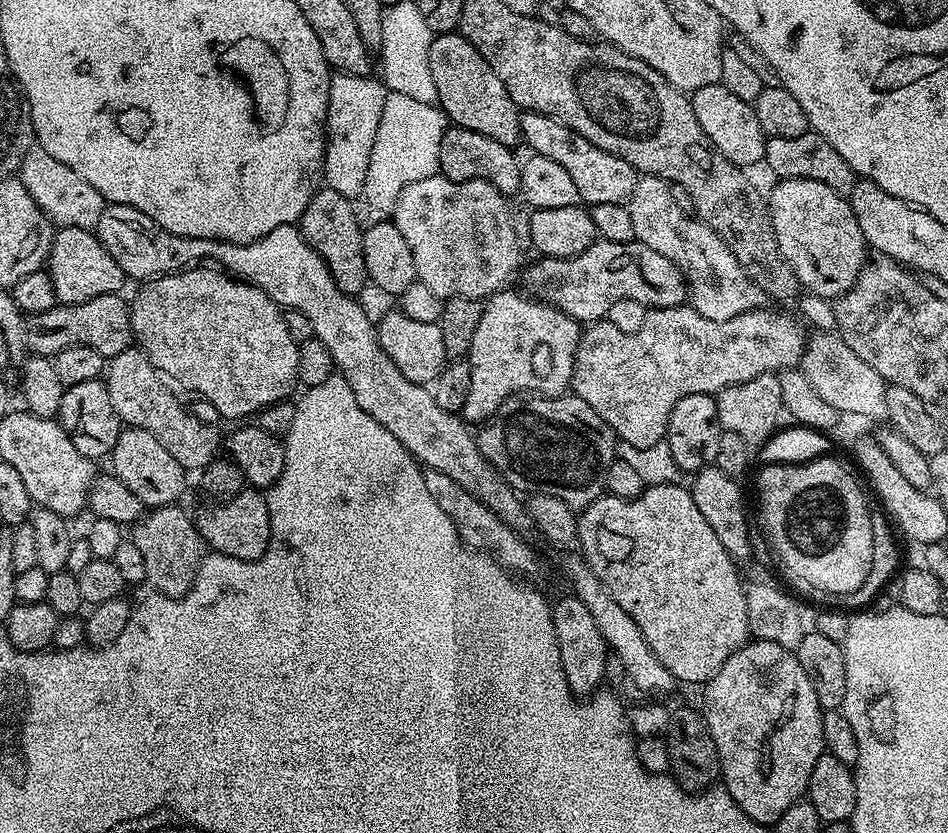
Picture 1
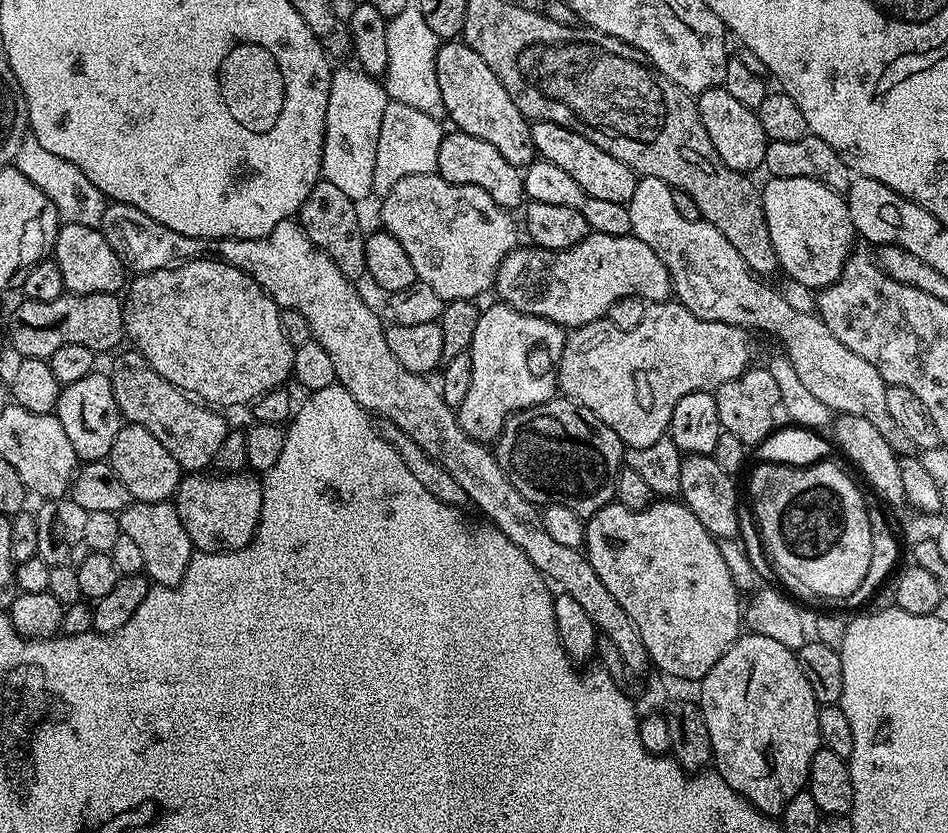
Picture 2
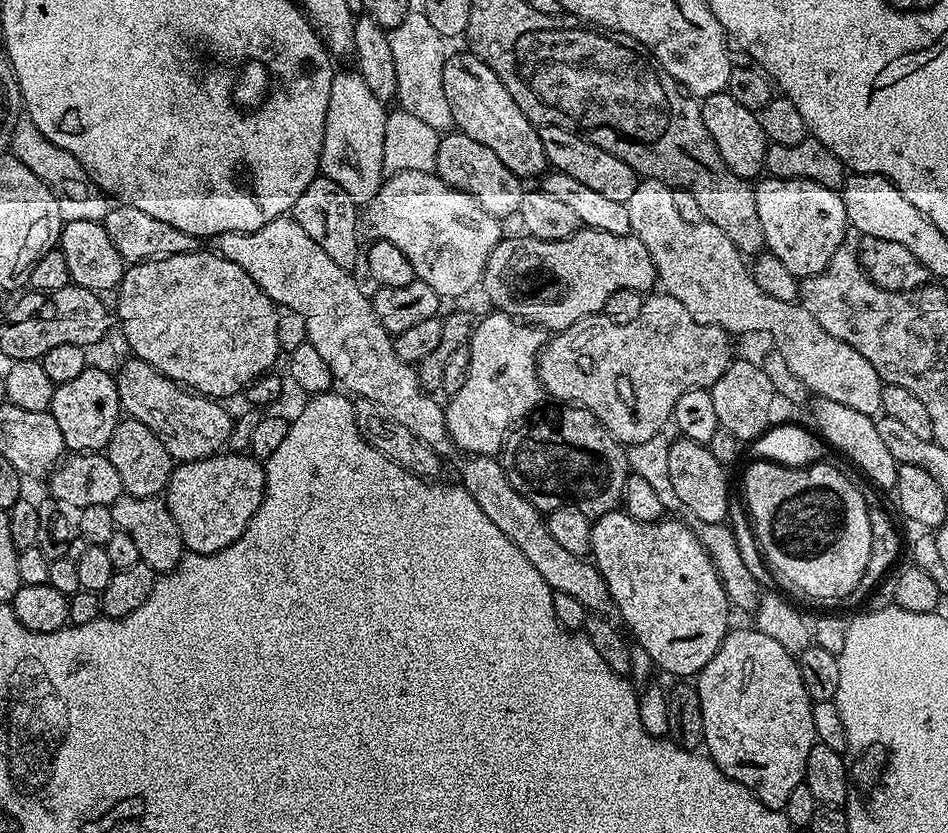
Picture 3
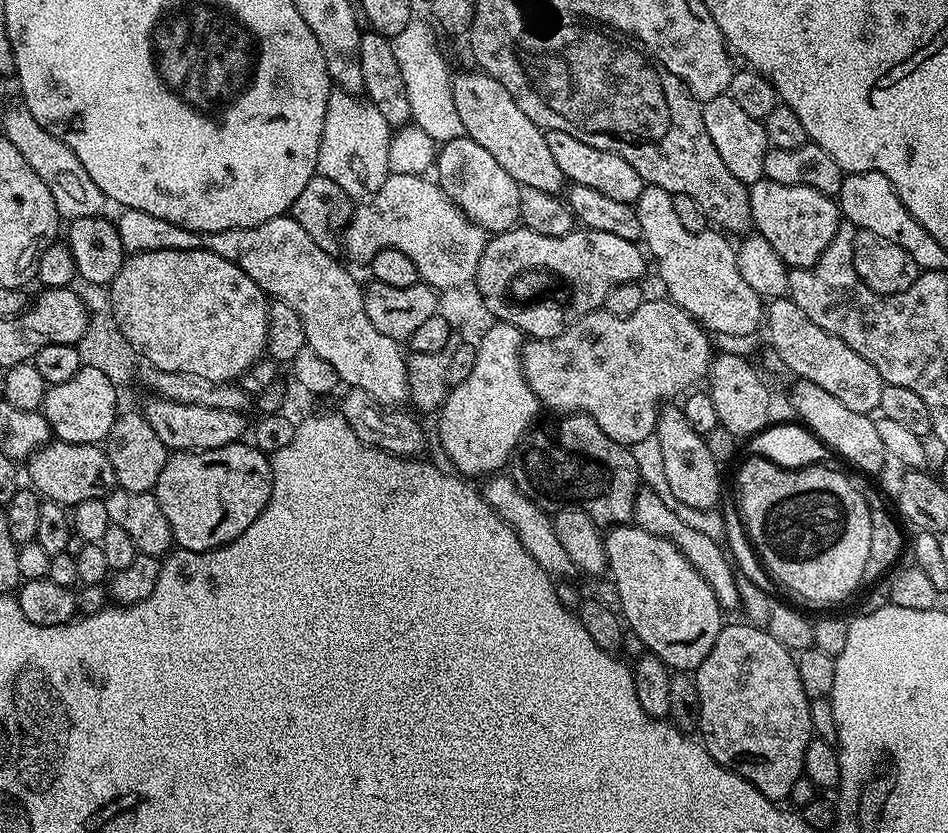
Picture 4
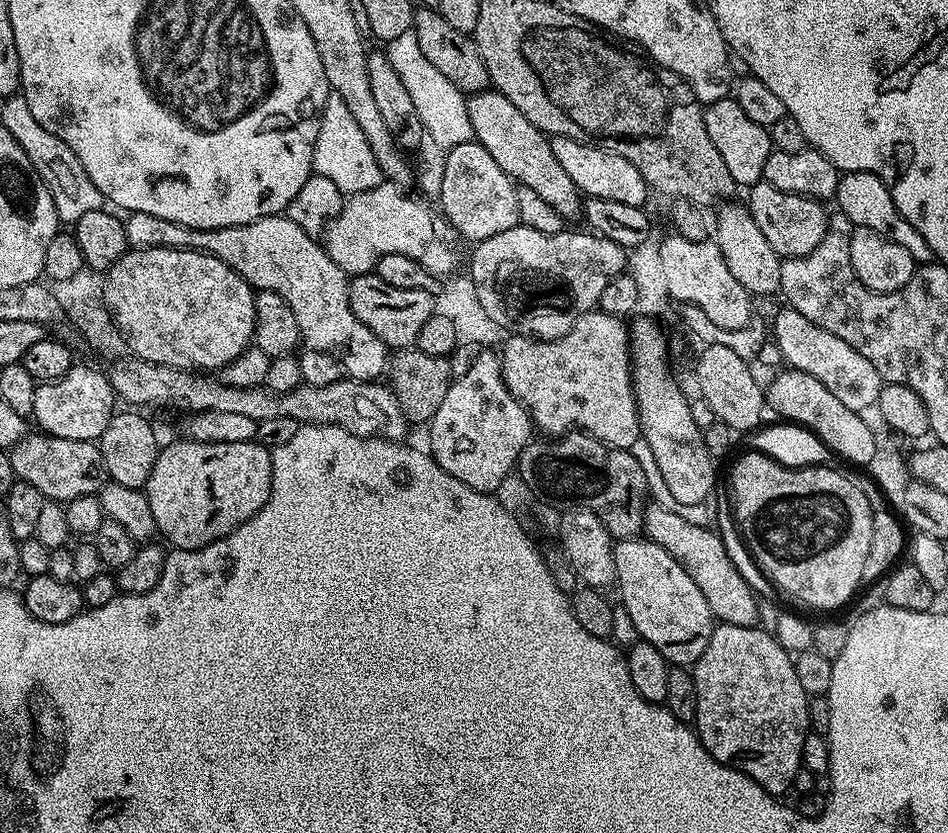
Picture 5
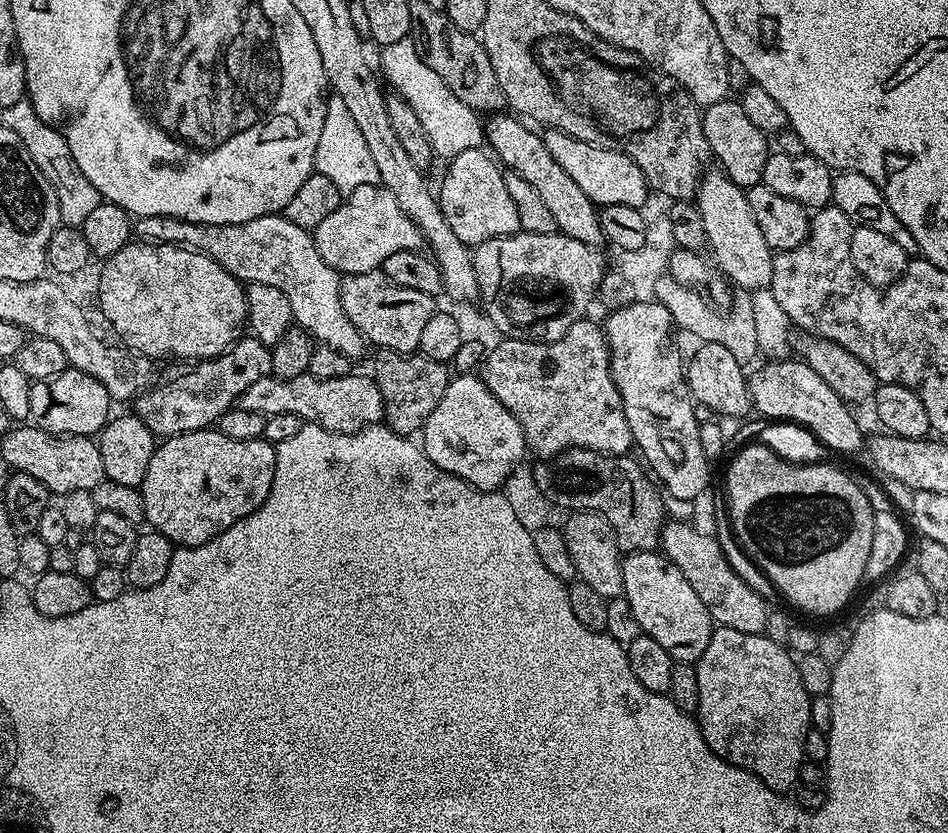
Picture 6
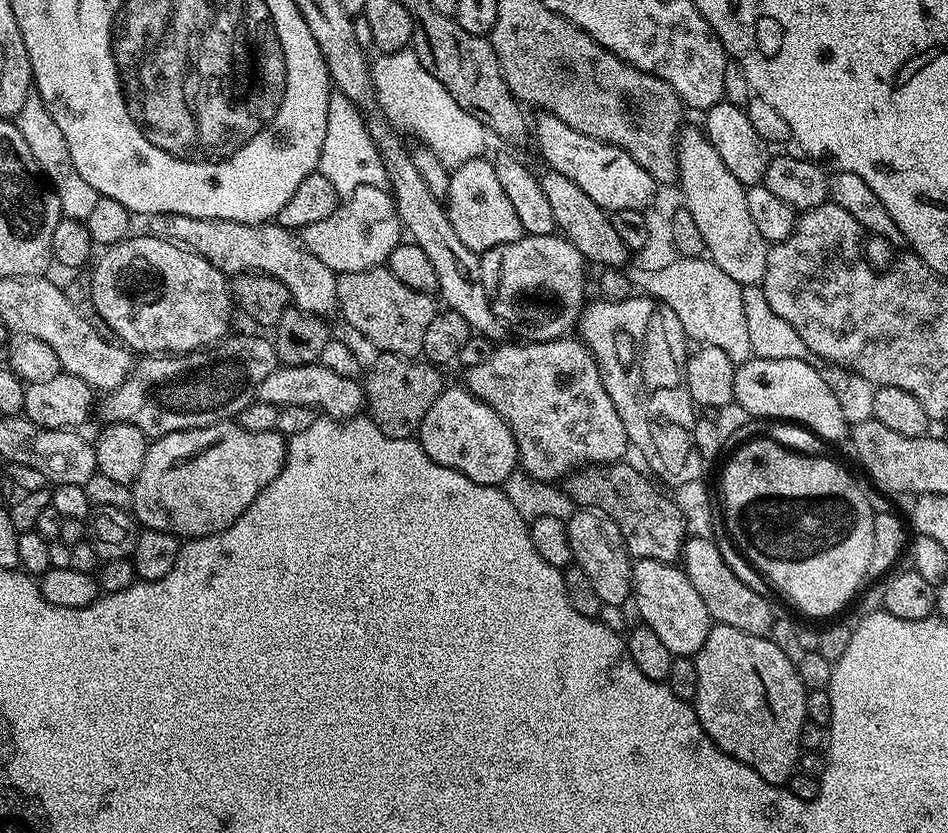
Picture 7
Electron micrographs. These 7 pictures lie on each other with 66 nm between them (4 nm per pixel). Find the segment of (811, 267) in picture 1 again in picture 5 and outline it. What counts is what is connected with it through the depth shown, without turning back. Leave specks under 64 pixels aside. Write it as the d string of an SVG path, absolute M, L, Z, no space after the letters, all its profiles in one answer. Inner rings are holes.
M763 179L751 185L747 192L748 213L754 222L758 222L758 230L762 230L766 242L770 242L777 256L787 258L810 254L810 250L814 250L814 246L818 246L818 242L822 242L828 233L830 216L829 213L824 213L825 205L821 201L812 200L809 196L786 194L786 190L778 190Z

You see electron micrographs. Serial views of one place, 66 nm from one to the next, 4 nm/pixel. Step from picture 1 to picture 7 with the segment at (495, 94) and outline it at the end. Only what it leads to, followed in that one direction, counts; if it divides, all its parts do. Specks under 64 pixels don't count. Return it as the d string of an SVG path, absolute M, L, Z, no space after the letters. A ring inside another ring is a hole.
M544 170L544 173L539 173L538 179L546 198L550 201L550 211L554 213L559 235L571 242L584 255L589 265L600 264L601 269L620 268L624 256L626 257L626 249L622 238L618 238L614 231L611 215L594 202L590 202L590 198L586 198L579 186L566 178L566 174Z

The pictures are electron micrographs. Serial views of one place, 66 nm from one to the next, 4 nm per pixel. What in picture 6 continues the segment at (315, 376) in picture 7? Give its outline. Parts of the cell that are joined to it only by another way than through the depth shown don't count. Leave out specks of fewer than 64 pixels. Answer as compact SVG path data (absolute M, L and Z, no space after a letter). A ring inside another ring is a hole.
M269 374L258 378L254 386L240 395L238 407L251 410L254 414L262 414L266 418L274 414L298 414L301 422L317 424L326 430L342 434L354 434L384 420L382 394L371 375L353 374L323 380L305 374L282 380Z

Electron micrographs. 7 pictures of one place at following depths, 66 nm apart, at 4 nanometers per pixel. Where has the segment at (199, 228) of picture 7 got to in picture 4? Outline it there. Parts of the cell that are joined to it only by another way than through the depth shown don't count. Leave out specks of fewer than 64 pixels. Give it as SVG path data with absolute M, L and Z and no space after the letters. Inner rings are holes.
M125 208L119 214L114 223L125 253L203 250L218 254L226 262L234 262L258 285L261 293L286 302L290 310L298 310L302 330L306 330L307 347L326 358L349 389L362 390L379 404L389 406L403 405L403 400L409 399L408 365L405 353L400 353L401 345L386 338L366 318L362 284L339 264L337 257L326 254L322 246L315 244L314 238L298 226L291 214L270 218L258 226L221 232L191 232L174 226L174 222L166 222L166 218L154 218L154 214L133 208Z

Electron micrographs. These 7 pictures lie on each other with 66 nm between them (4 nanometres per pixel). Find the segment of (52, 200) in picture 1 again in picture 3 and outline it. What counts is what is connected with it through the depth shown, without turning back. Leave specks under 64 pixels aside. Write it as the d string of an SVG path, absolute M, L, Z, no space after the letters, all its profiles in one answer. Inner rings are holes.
M21 118L14 126L10 152L54 194L61 221L103 222L106 218L110 207L109 197L94 183L74 154L62 150L62 146L54 146L54 142L50 142L50 138L46 138L46 134L42 134L32 120Z

